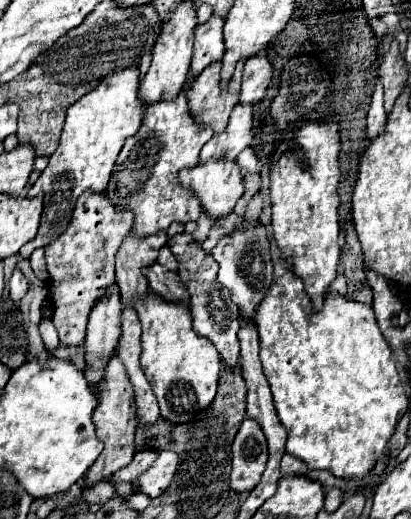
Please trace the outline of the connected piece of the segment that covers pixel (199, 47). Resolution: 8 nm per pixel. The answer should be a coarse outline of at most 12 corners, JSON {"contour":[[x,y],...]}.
{"contour":[[223,17],[195,29],[191,75],[221,61]]}

